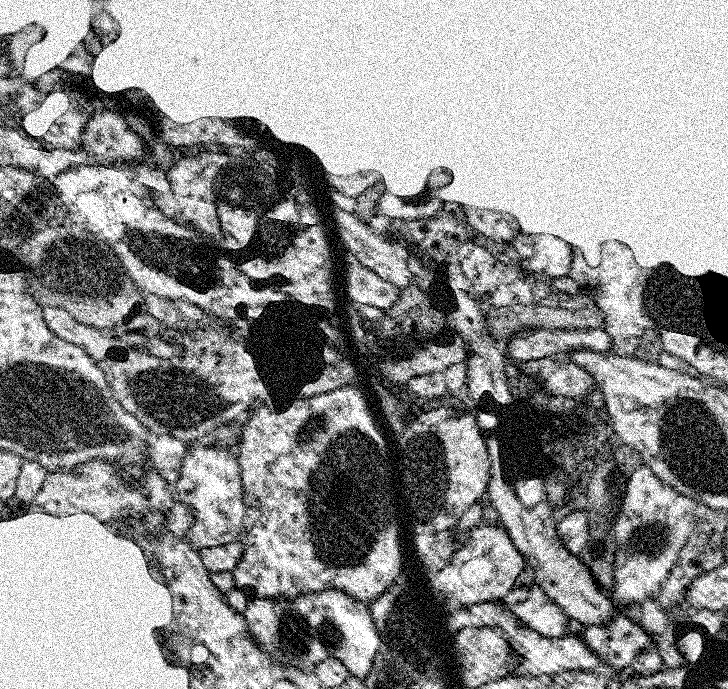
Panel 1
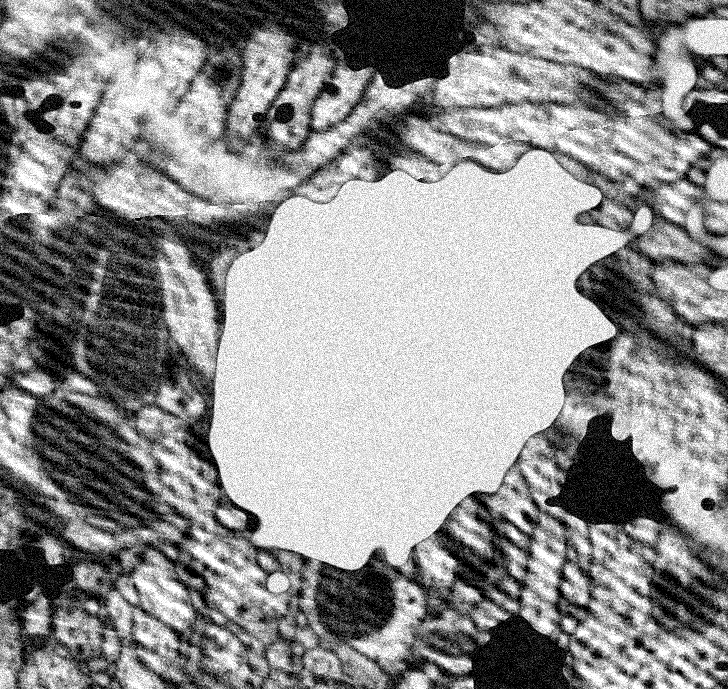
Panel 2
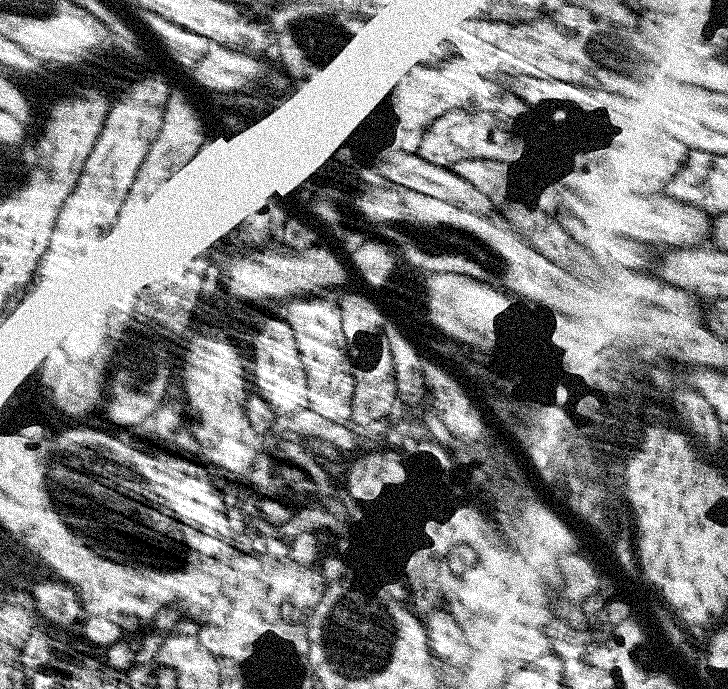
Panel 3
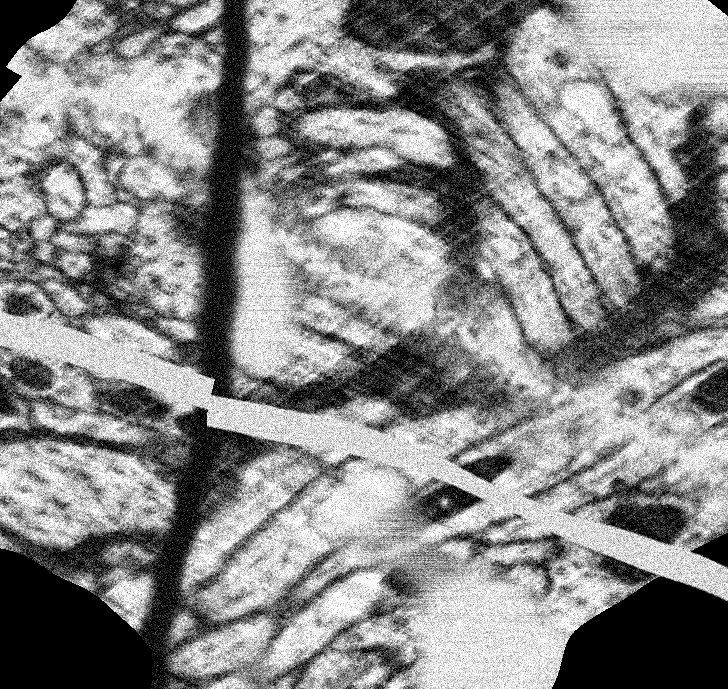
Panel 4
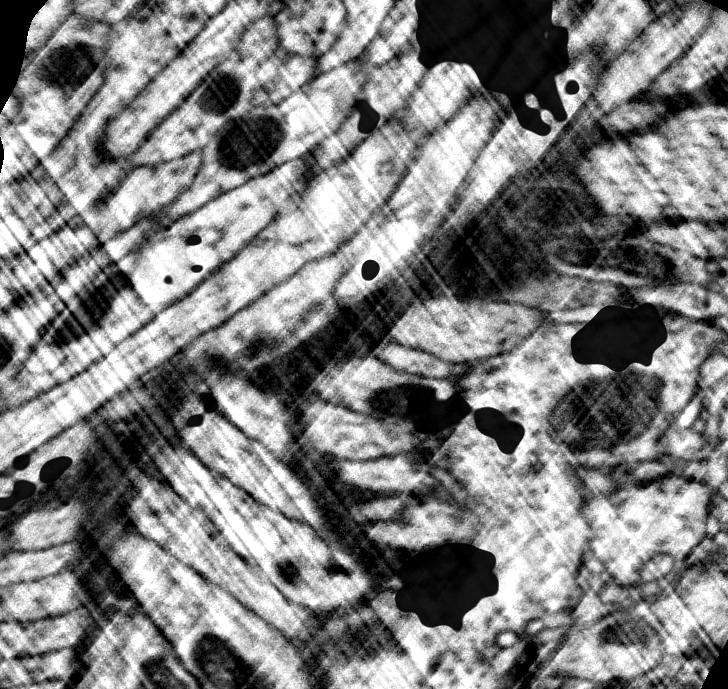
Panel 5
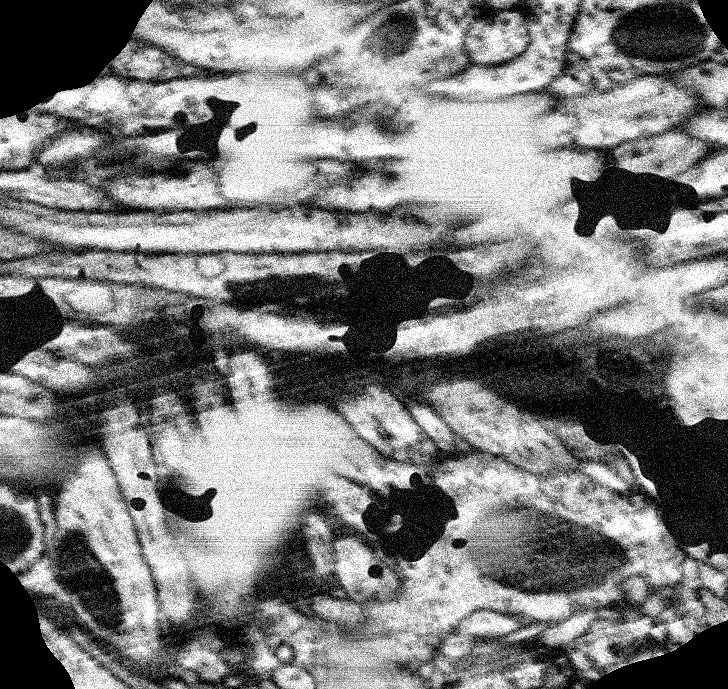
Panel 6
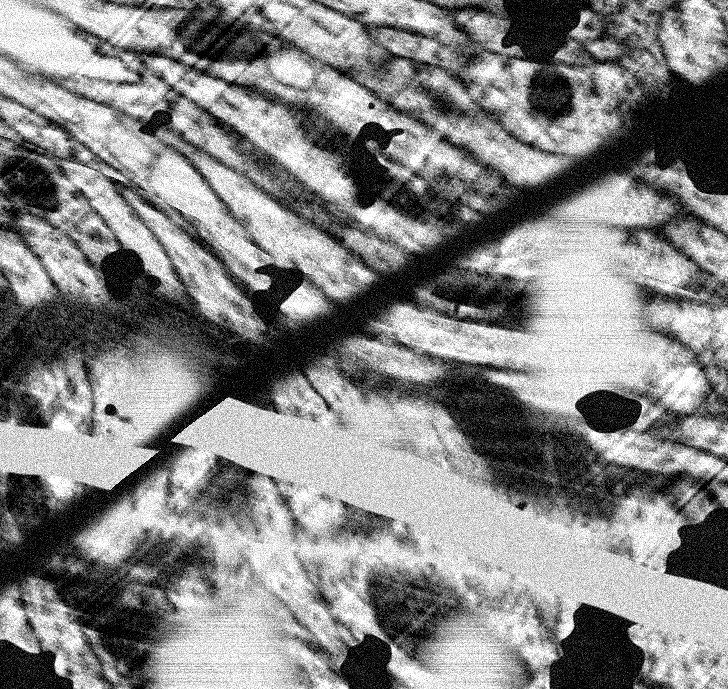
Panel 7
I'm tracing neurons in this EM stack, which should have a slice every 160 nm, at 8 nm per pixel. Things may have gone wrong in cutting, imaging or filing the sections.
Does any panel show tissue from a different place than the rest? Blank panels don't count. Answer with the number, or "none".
1

